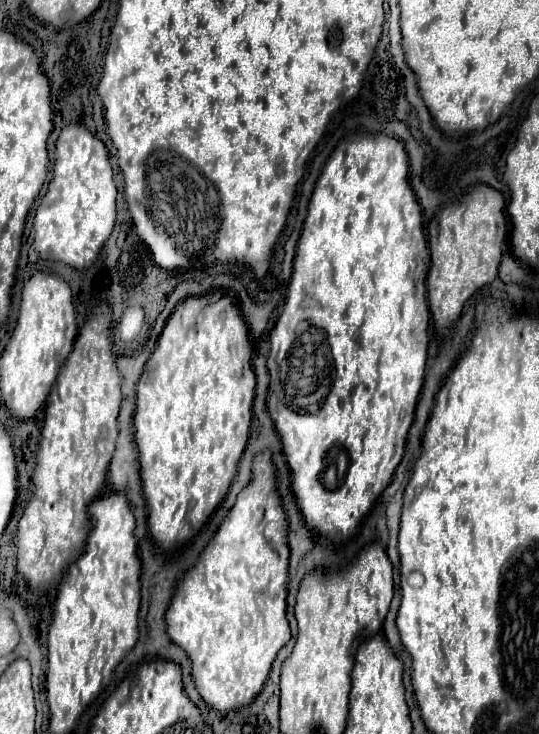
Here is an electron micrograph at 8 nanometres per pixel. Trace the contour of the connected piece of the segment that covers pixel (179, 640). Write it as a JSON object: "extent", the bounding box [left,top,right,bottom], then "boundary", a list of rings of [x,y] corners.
{"extent":[167,450,291,712],"boundary":[[[267,450],[253,458],[251,482],[239,492],[233,508],[201,552],[199,560],[187,570],[183,580],[179,580],[173,600],[167,608],[167,634],[189,654],[193,662],[193,682],[203,702],[219,712],[247,706],[255,694],[259,694],[271,670],[271,662],[275,660],[281,646],[285,646],[291,638],[285,618],[285,584],[289,564],[287,532],[287,512],[277,490],[277,474],[271,462],[271,452]]]}

